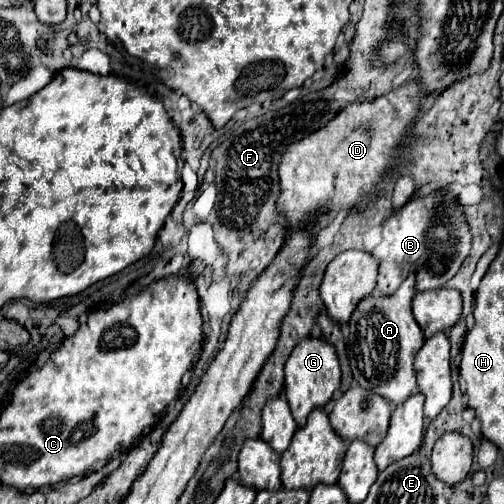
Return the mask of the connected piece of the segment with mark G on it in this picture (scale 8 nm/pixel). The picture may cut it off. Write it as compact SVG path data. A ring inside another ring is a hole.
M307 338L297 344L293 354L285 364L285 398L297 426L305 426L309 414L315 408L323 408L341 384L341 370L335 348L323 338Z

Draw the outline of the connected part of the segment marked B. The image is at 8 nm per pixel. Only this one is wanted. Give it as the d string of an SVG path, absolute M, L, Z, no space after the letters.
M445 192L415 196L383 222L383 240L373 250L373 258L379 262L377 290L383 296L391 296L409 274L415 274L417 290L441 288L467 258L469 244L469 226L465 214L457 210L457 202L447 202Z

